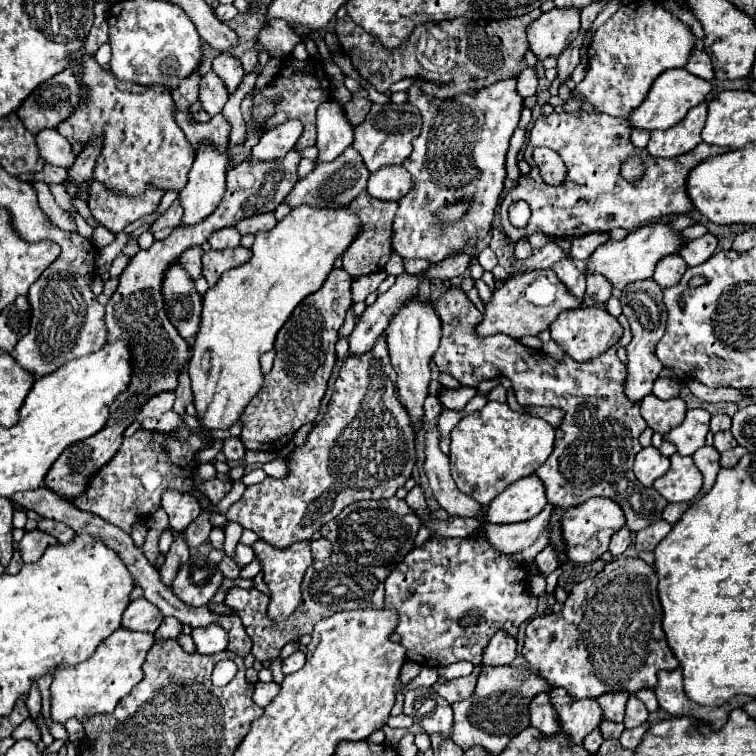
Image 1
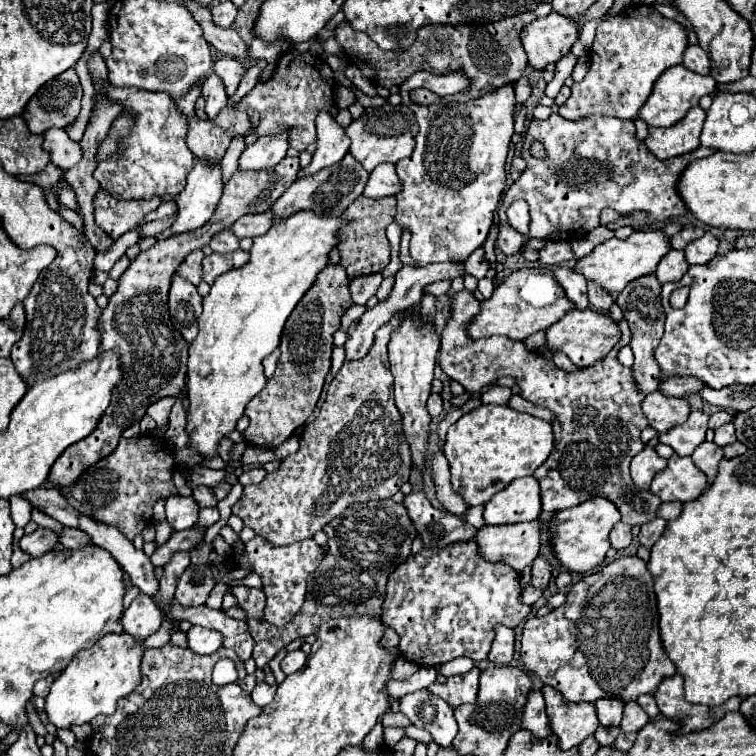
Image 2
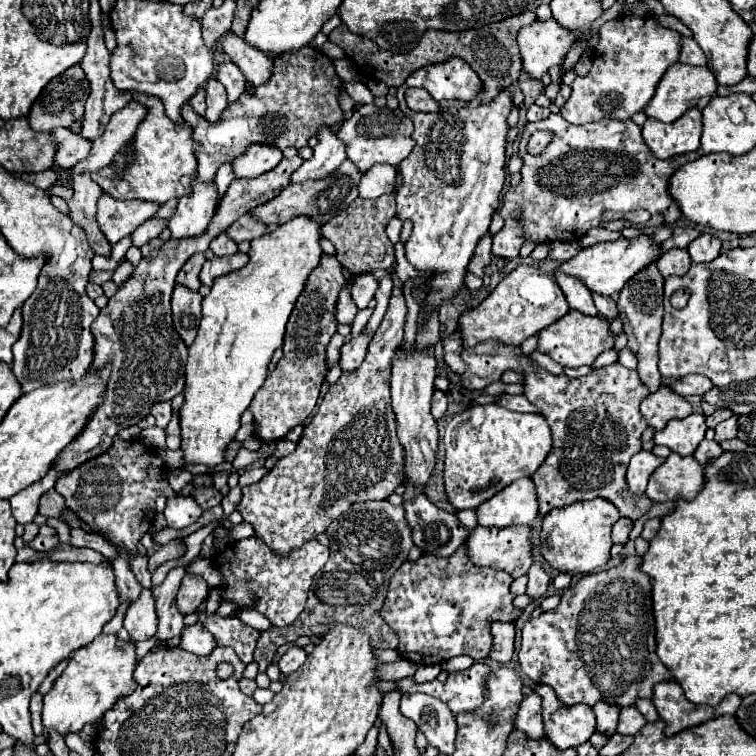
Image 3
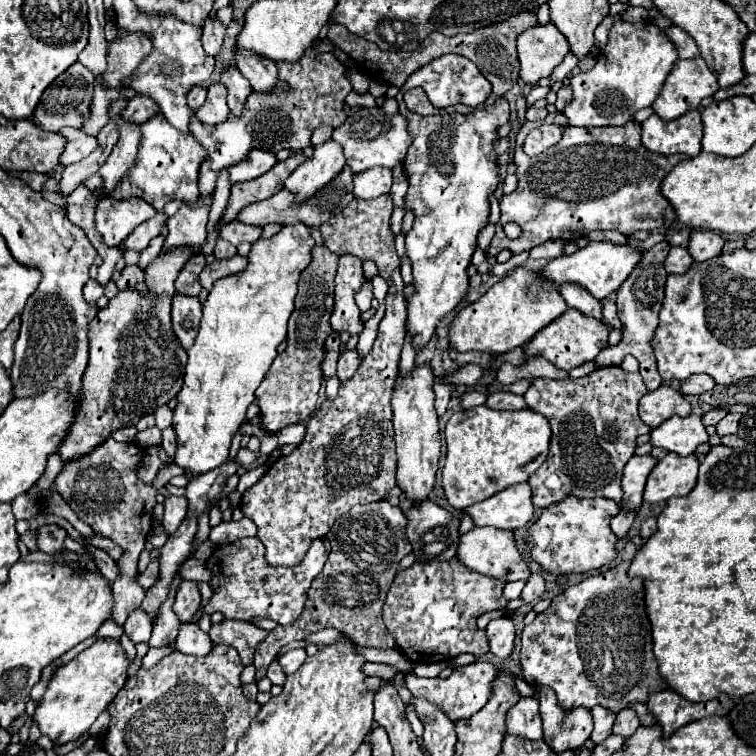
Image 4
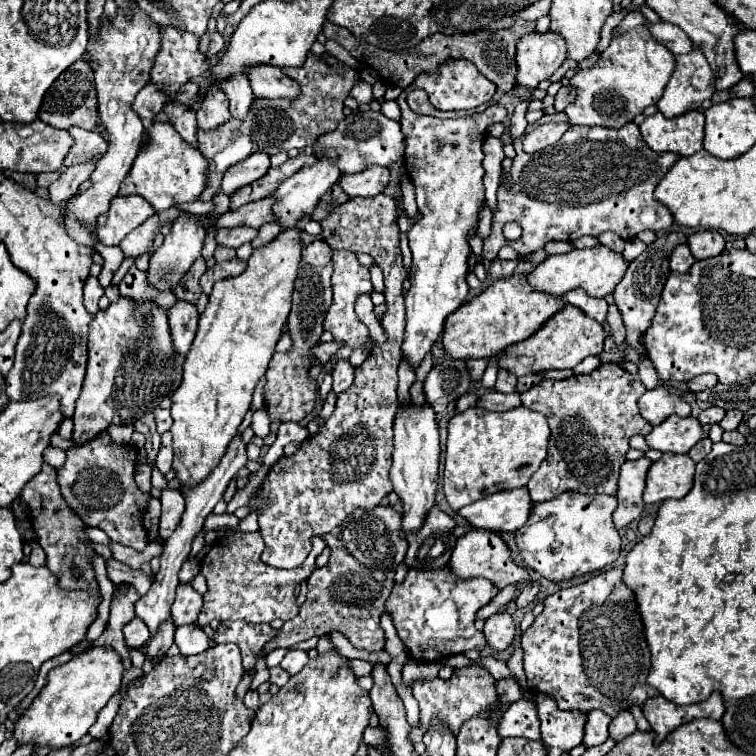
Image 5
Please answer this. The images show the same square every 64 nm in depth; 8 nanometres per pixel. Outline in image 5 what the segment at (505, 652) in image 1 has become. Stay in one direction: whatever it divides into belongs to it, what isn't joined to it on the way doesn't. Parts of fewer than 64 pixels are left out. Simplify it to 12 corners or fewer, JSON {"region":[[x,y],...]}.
{"region":[[508,612],[484,622],[486,642],[506,650],[514,638]]}

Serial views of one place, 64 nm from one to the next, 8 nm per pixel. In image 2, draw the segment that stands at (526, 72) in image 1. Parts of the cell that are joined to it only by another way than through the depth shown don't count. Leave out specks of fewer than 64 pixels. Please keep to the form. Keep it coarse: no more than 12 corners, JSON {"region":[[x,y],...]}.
{"region":[[521,77],[515,85],[516,102],[522,104],[531,94],[528,78]]}

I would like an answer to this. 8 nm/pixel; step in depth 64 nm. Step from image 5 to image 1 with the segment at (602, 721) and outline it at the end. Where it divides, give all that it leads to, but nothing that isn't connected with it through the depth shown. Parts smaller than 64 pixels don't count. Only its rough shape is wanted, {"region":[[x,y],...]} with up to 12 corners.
{"region":[[608,692],[598,698],[602,718],[622,722],[630,696]]}

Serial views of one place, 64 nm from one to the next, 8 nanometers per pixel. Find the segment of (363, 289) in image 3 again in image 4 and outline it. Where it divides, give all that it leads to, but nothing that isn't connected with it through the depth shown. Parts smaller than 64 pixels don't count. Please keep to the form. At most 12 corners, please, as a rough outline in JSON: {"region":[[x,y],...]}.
{"region":[[368,282],[356,292],[360,312],[370,310],[372,286]]}

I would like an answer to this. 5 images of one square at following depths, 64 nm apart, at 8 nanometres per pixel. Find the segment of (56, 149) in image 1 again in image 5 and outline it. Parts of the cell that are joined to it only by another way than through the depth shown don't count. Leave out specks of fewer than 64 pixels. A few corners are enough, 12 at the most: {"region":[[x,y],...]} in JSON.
{"region":[[70,128],[74,148],[64,164],[84,164],[108,150],[100,130]]}

